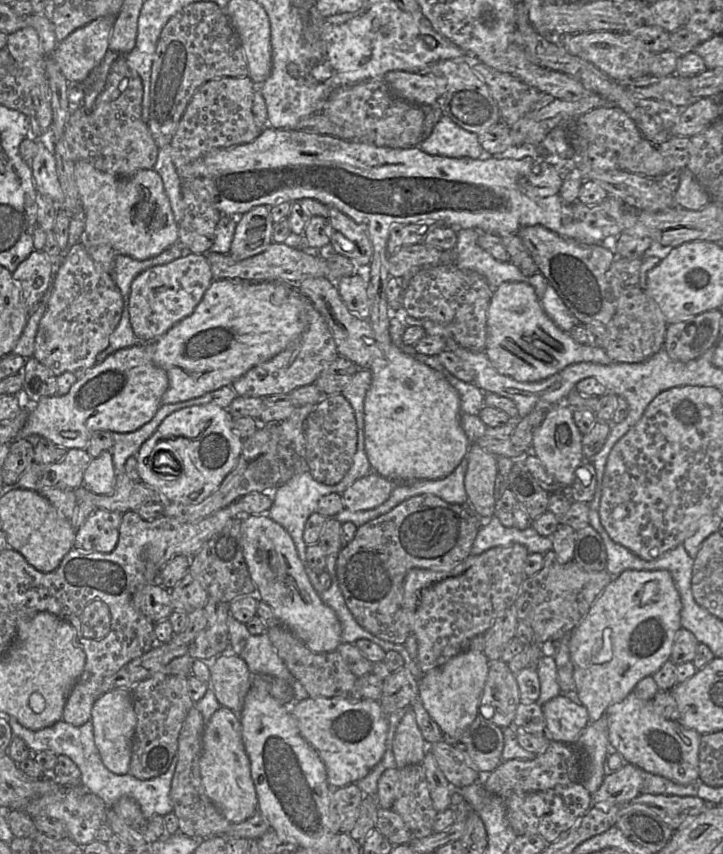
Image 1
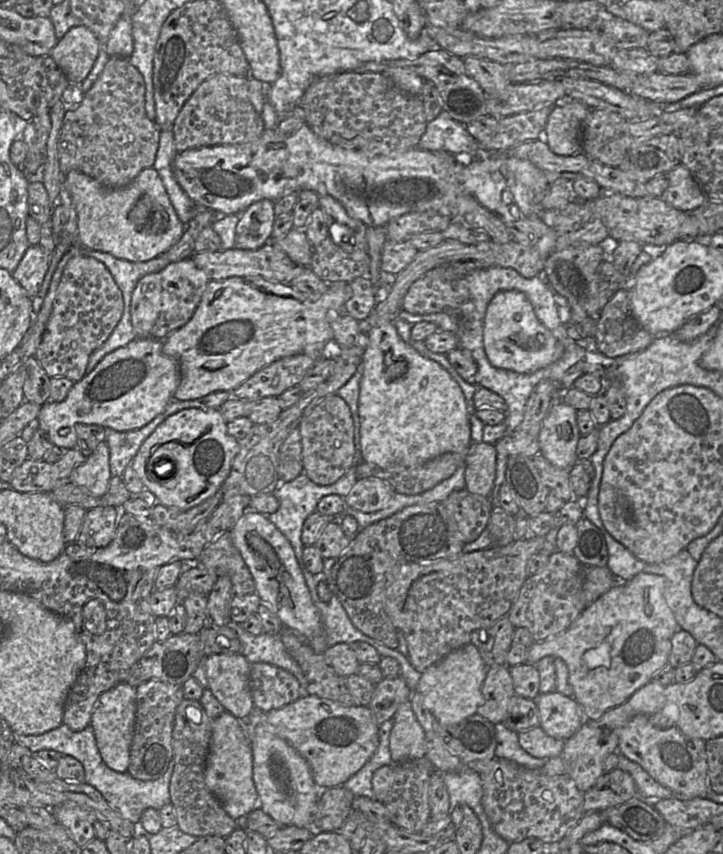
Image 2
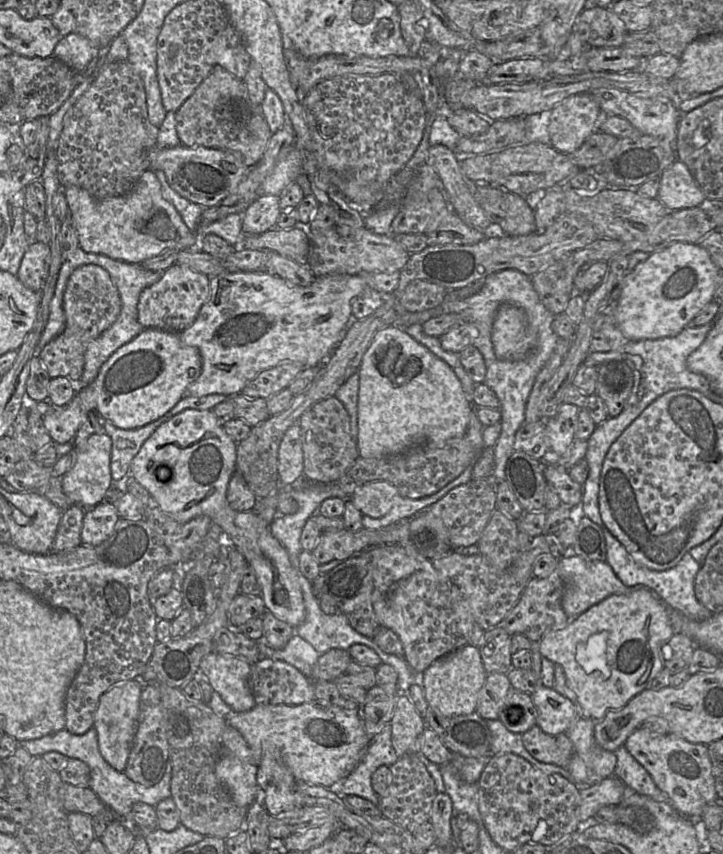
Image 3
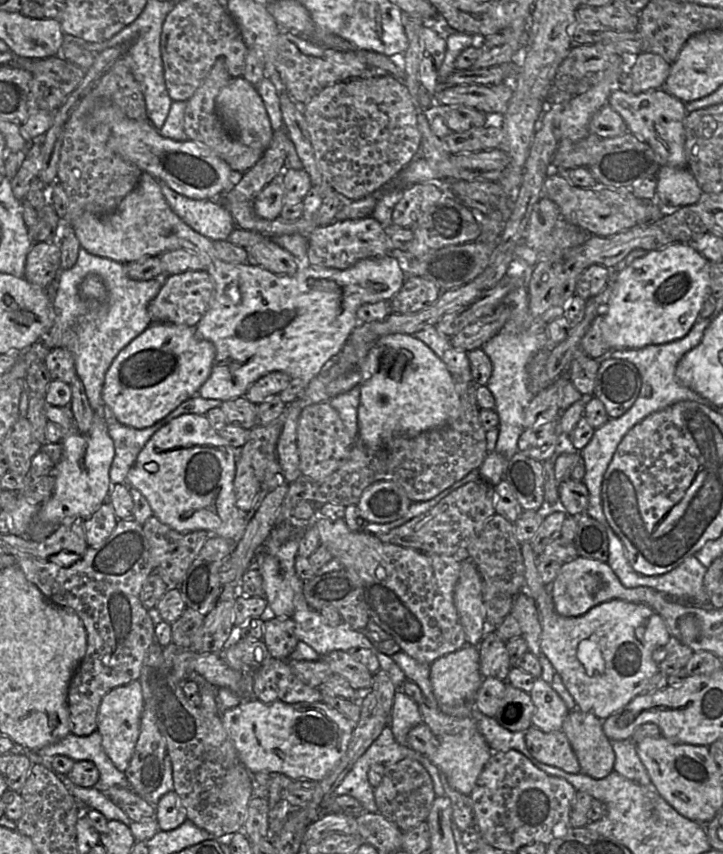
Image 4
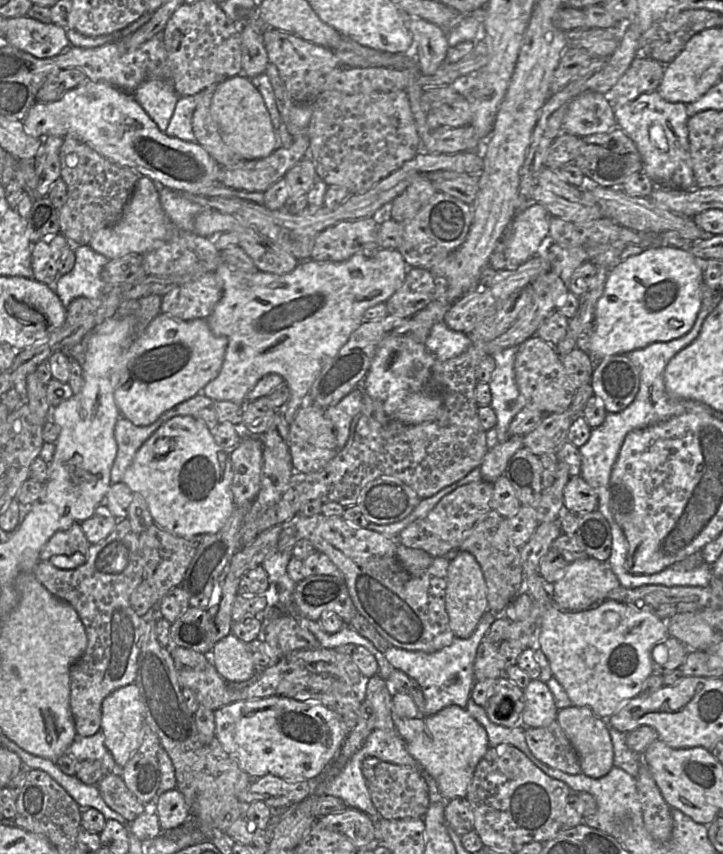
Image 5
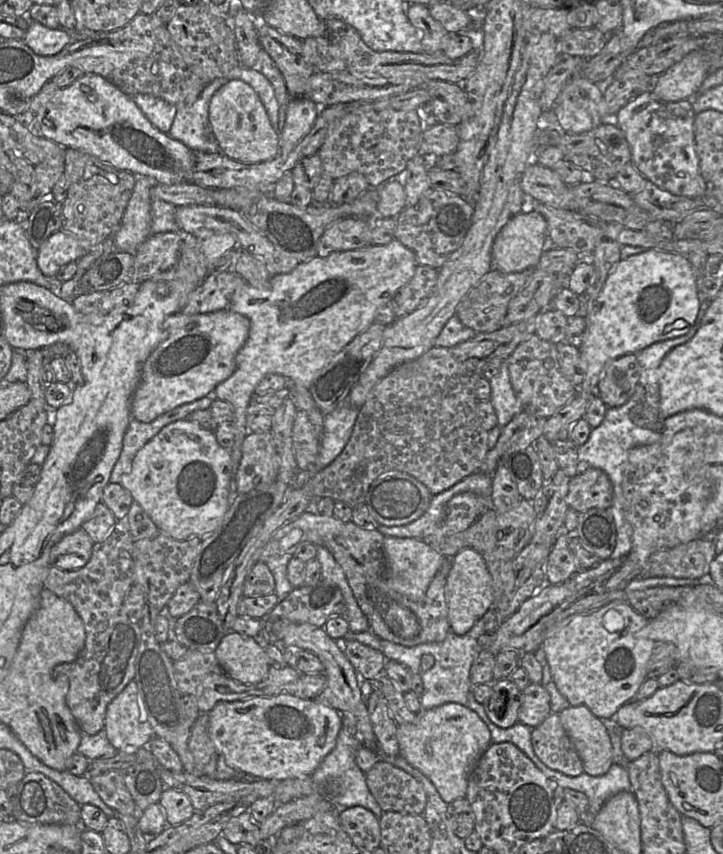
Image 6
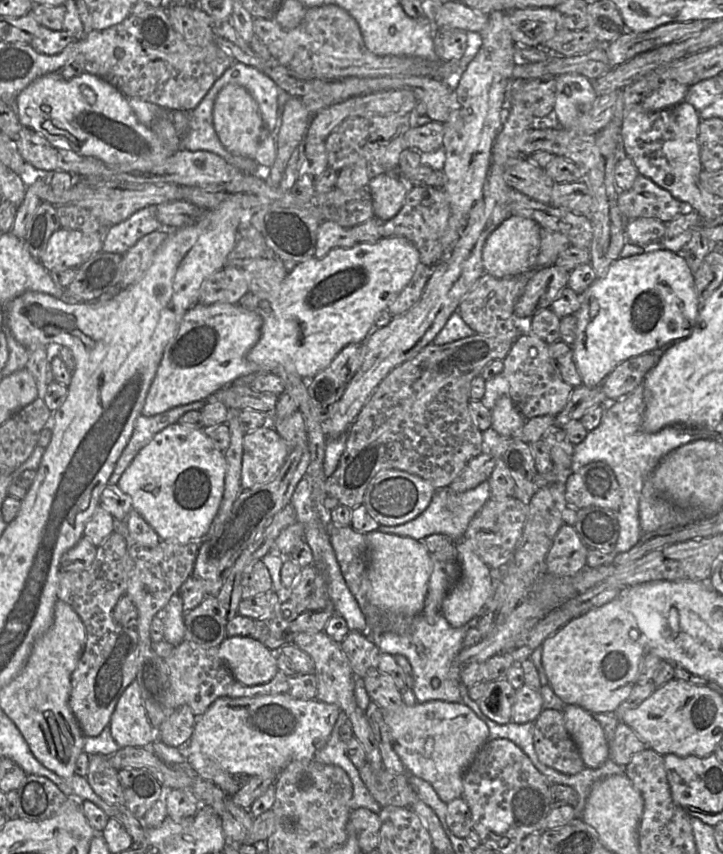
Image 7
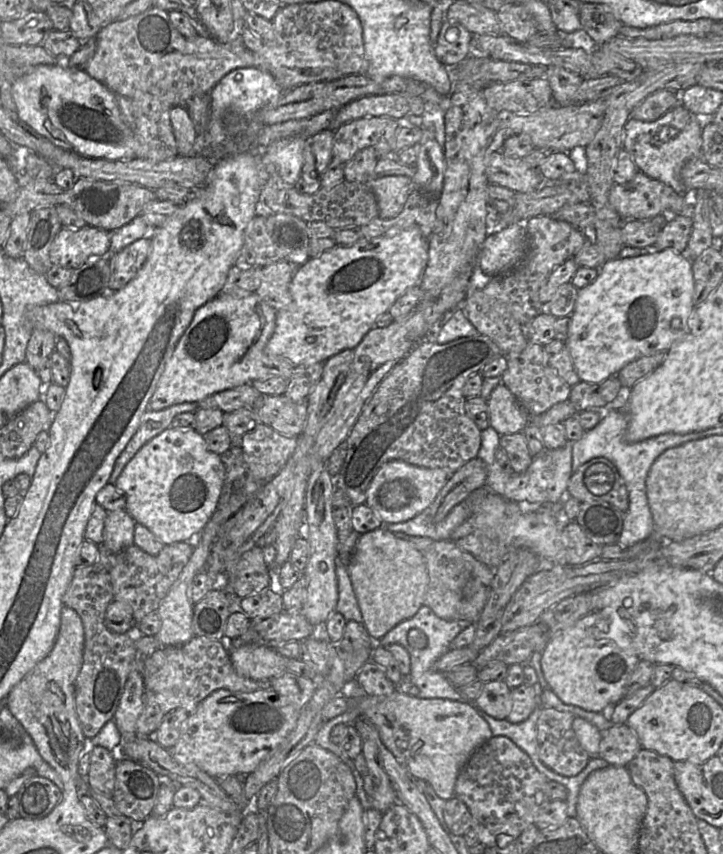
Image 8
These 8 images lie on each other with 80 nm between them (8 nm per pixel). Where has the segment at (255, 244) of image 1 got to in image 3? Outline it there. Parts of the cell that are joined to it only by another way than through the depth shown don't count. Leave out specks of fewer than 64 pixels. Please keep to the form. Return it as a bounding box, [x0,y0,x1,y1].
[242,195,281,235]

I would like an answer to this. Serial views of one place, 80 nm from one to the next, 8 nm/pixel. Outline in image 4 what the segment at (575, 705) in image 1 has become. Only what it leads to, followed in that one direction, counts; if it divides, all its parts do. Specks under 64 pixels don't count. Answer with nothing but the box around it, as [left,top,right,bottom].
[529,677,569,733]

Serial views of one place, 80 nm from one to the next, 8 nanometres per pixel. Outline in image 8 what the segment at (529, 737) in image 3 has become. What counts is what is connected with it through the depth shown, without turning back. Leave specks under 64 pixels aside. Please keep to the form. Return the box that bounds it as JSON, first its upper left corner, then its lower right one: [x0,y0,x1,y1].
[537,708,590,776]

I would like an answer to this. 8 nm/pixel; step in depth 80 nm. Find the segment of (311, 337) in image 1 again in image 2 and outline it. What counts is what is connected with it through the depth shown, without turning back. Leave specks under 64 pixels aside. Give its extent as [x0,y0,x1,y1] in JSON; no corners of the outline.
[233,353,317,400]

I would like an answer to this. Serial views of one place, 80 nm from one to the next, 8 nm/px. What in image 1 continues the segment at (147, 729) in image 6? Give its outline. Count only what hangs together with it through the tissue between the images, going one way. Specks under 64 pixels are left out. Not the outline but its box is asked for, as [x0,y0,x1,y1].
[91,688,137,774]

